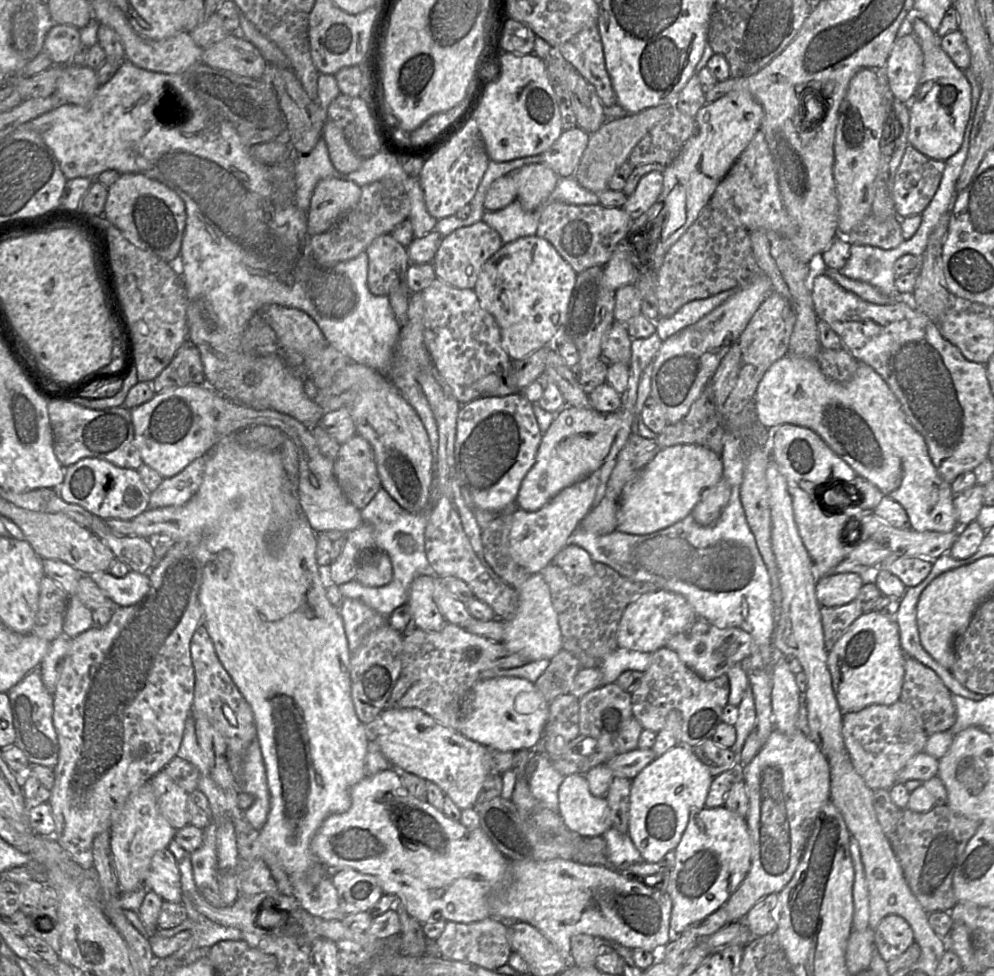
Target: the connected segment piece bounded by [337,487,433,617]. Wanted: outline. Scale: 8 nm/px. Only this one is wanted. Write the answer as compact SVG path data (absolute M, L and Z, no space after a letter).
M381 487L370 503L361 510L361 517L364 523L371 525L377 548L390 558L392 580L381 587L368 587L353 579L337 587L343 598L357 599L380 615L389 617L394 609L407 602L411 583L416 577L433 575L433 569L425 554L426 511L408 512Z

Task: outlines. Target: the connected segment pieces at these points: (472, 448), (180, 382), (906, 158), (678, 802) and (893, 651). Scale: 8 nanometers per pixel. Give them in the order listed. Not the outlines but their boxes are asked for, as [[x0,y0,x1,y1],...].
[[455,392,542,512],[151,339,204,394],[892,145,945,218],[628,744,713,862],[827,611,906,713]]

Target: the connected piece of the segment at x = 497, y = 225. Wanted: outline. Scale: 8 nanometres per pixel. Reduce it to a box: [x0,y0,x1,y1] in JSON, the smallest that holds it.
[482,200,540,244]

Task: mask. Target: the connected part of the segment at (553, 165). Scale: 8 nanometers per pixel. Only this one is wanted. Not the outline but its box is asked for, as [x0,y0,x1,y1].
[541,127,590,177]

